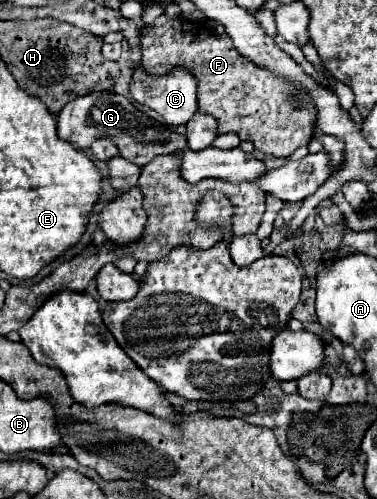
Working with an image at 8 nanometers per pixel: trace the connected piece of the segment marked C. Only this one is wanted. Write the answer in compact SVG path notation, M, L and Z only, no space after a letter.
M136 68L132 84L130 84L130 92L132 92L132 98L138 104L144 104L144 106L156 110L164 118L164 122L168 126L182 126L182 124L186 124L198 110L198 98L196 98L198 84L196 84L196 78L188 70L182 70L182 68L174 70L172 74L158 76L158 78L152 78L142 68Z

